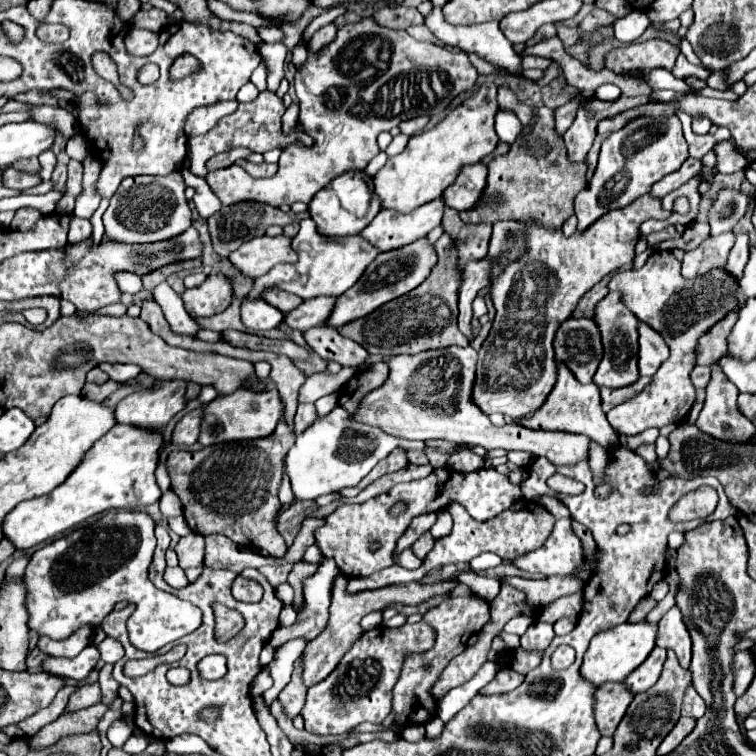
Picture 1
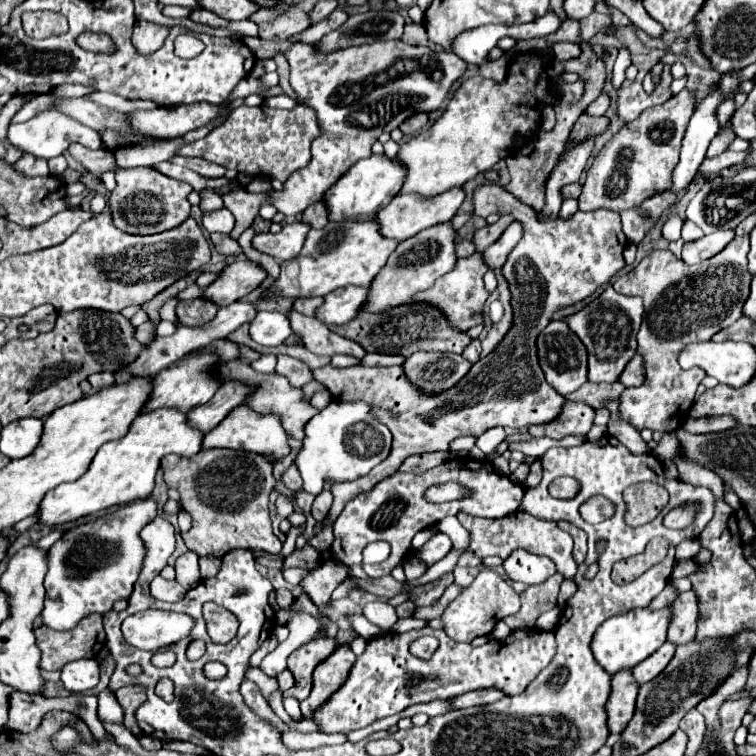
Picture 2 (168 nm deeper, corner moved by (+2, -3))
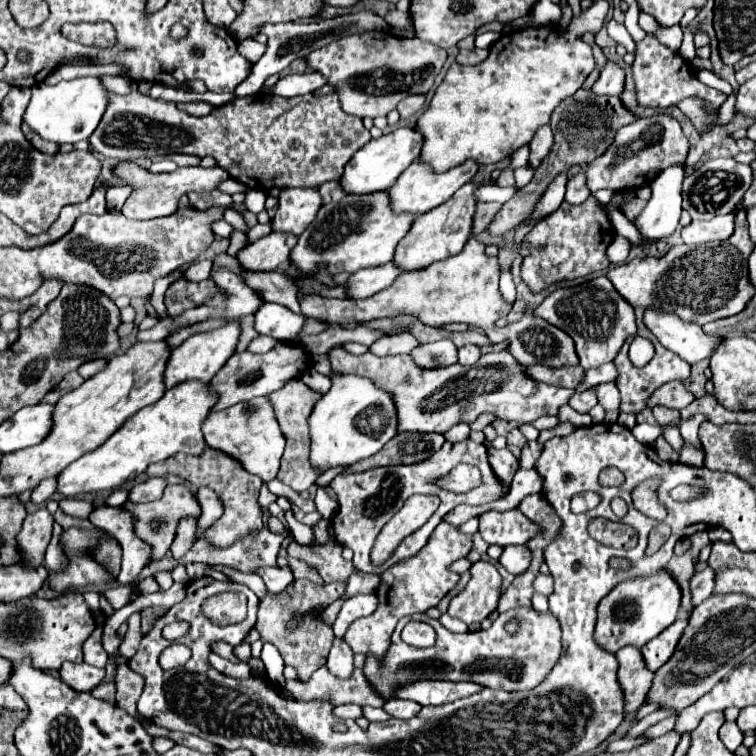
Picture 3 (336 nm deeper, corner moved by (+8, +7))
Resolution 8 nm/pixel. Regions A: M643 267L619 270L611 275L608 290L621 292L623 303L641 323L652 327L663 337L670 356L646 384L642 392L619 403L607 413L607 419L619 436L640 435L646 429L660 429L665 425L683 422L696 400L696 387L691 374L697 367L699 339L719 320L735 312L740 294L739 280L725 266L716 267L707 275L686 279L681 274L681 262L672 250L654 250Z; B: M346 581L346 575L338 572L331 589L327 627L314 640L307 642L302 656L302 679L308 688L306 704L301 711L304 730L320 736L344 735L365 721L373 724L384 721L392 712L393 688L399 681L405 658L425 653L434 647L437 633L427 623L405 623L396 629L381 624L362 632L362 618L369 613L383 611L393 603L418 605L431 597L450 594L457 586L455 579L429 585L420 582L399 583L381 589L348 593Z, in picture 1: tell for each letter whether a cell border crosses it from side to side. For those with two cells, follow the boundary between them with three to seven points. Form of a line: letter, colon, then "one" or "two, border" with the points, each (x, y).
A: one
B: two, border (362, 632), (325, 678), (308, 688)

